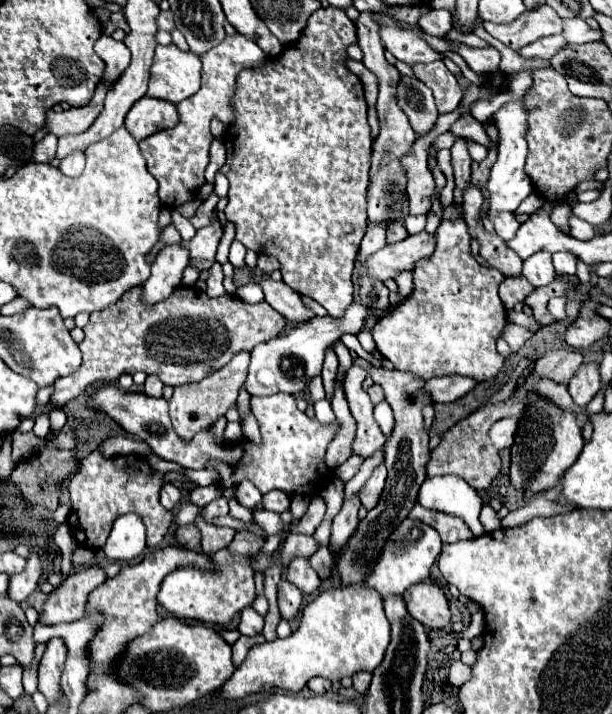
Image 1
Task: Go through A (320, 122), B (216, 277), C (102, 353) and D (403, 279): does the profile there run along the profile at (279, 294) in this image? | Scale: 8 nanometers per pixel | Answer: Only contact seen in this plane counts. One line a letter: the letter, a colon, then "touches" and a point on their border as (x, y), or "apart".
A: touches (291, 287)
B: apart
C: touches (275, 309)
D: apart

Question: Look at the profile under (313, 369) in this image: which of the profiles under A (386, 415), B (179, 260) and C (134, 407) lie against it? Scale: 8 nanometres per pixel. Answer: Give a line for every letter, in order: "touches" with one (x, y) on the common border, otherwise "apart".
A: apart
B: apart
C: touches (273, 394)

